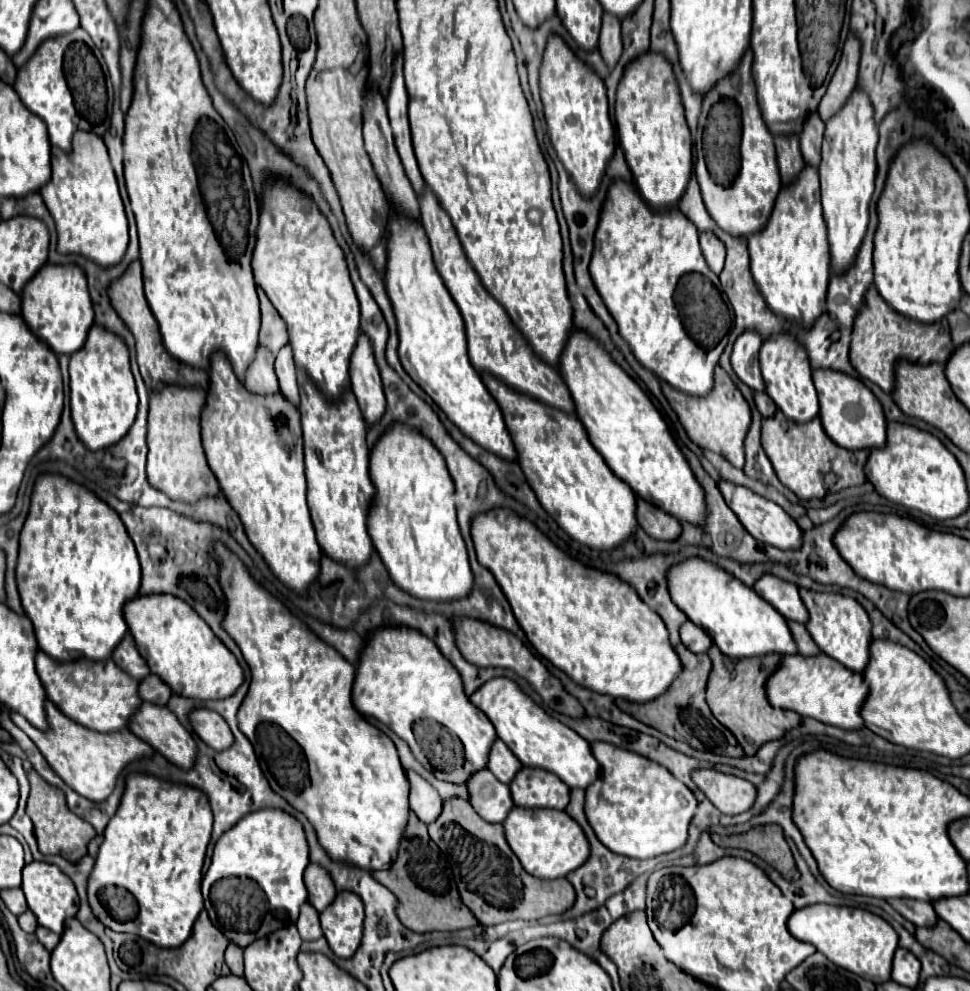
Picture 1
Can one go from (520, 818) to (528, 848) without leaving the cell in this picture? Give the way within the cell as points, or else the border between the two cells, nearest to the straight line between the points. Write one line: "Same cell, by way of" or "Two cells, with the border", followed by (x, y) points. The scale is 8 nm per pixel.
Same cell, by way of (529, 833)

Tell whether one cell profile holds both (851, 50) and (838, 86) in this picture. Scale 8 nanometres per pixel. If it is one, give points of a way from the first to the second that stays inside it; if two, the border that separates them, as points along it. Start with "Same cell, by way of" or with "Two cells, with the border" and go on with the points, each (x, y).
Same cell, by way of (848, 71), (839, 75)

